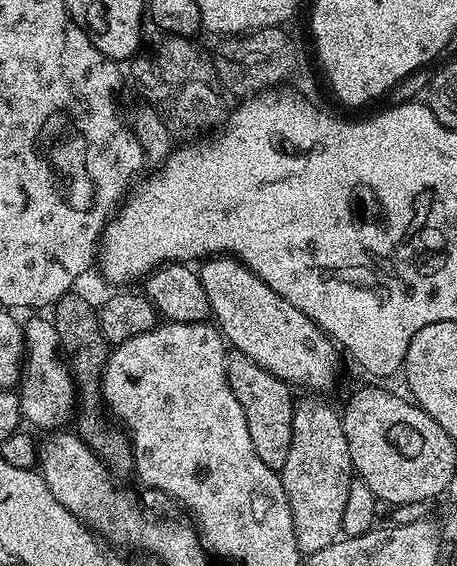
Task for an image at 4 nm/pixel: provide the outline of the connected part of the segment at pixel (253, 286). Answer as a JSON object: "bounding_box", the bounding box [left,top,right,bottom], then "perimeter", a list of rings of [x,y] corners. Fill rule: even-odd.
{"bounding_box":[199,256,341,392],"perimeter":[[[228,256],[206,258],[200,263],[199,273],[203,292],[207,292],[210,315],[214,319],[217,317],[215,319],[217,329],[236,353],[247,355],[251,360],[255,360],[255,364],[259,364],[259,368],[271,372],[293,388],[306,386],[309,389],[306,391],[321,392],[317,390],[329,390],[336,384],[337,369],[340,368],[341,362],[337,359],[339,350],[334,339],[324,330],[320,330],[303,312],[299,312],[295,304],[279,296],[279,292],[267,288],[267,284],[263,284],[263,280],[259,280],[255,272],[242,266],[235,258]]]}

